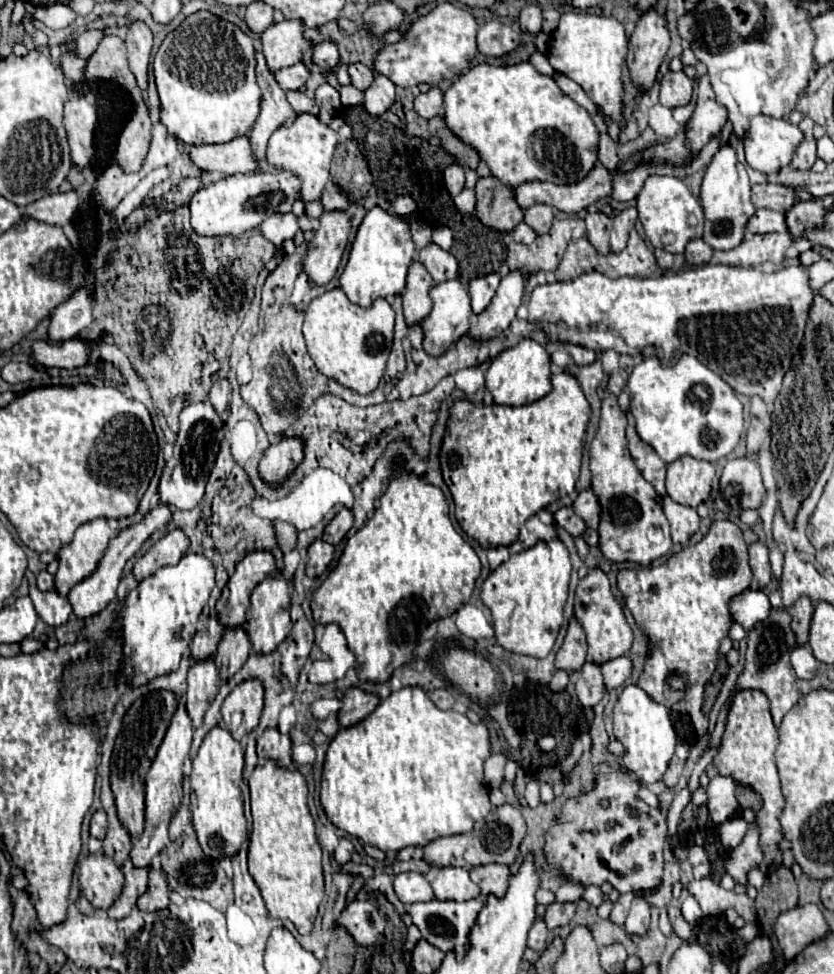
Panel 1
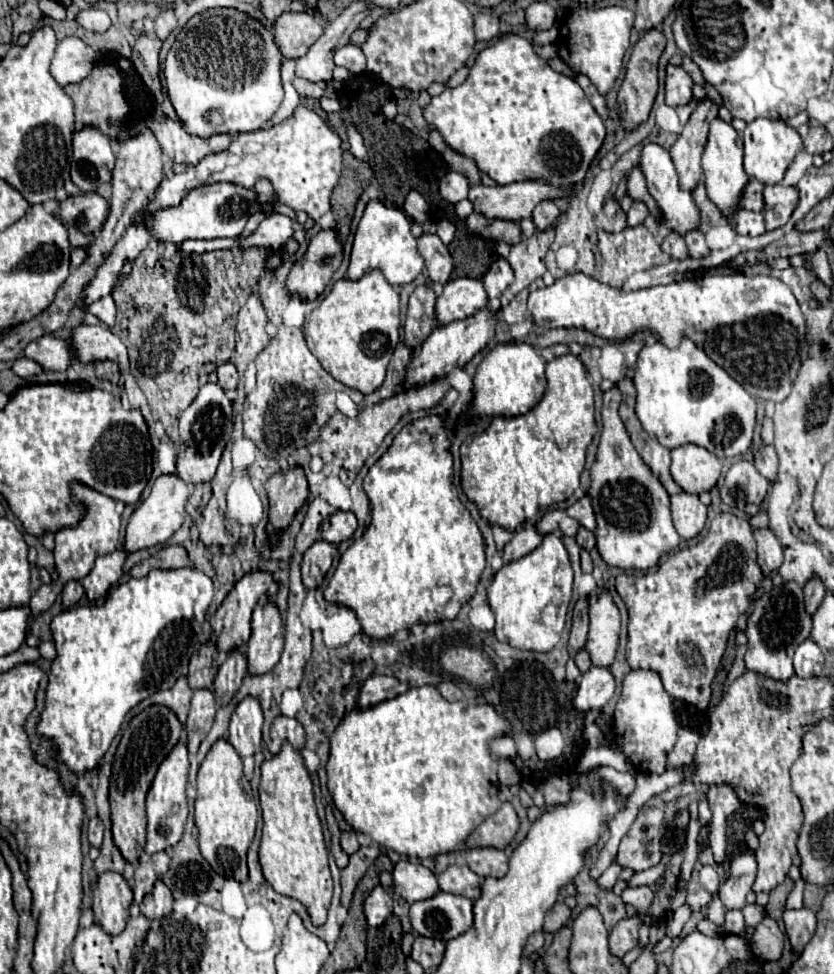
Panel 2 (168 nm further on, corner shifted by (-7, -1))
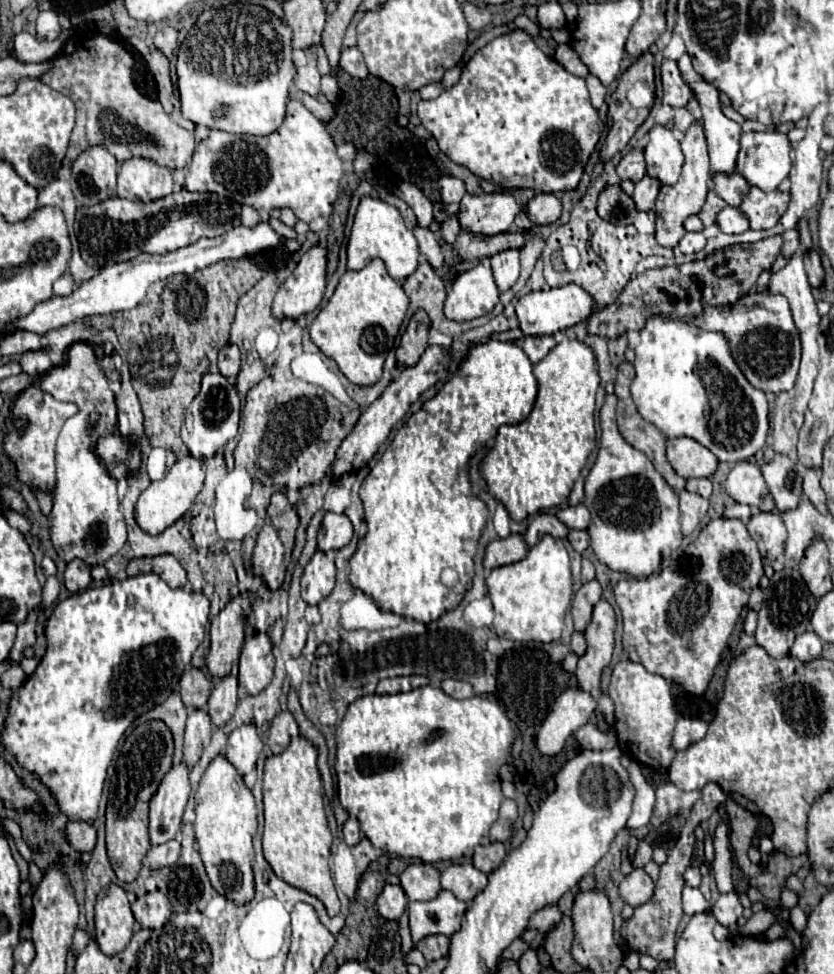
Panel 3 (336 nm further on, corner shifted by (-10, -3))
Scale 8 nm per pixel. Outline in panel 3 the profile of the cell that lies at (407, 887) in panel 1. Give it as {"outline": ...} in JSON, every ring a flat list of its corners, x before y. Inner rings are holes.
{"outline":[[410,864,400,874,400,886,404,888,408,900,432,900,438,896,440,872,432,864]]}

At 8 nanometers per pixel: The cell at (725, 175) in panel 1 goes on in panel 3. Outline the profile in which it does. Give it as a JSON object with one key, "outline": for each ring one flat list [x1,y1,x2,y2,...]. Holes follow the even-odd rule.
{"outline":[[684,54,684,56,678,60,678,68,680,68,682,78,684,78,686,84,690,86,692,94,696,96,696,100,698,100,698,104,700,104,700,110,702,110,702,124,704,124,704,134,706,134,708,154,710,154,710,172,712,172,712,174,718,174,718,172,730,174,730,172,734,172,734,170,736,170,736,156,738,156,738,150,740,150,740,134,742,134,740,124,736,124,734,120,730,120,730,118,724,116,722,104,720,104,720,100,718,100,720,92,718,92,710,82,706,82,700,74,694,72,688,54]]}

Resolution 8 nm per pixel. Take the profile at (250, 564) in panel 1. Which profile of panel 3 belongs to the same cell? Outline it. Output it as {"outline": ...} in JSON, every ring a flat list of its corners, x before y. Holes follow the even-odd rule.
{"outline":[[250,594,233,599,210,625,210,654,206,656,206,670,210,678,224,678,240,658,244,642,244,616,242,610,252,604]]}

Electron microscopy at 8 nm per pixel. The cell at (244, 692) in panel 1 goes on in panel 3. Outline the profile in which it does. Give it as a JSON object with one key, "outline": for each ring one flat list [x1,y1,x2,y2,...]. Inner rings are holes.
{"outline":[[246,724,230,734,224,756,238,770,238,774,246,774,256,766,260,750,262,750,262,742,258,738,256,728]]}

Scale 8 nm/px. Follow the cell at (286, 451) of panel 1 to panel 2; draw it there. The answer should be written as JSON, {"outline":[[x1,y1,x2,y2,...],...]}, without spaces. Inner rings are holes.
{"outline":[[293,466,287,472,273,474,265,484,269,496,269,532,275,534,289,526,295,512,305,504,309,496,309,484,301,466]]}

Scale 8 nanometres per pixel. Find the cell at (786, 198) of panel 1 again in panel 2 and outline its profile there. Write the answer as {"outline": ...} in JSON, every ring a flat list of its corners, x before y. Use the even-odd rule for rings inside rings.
{"outline":[[751,180,743,192,741,198,741,208,745,210,755,210,755,212,763,212,765,210,765,200,763,200,763,188,765,184,761,184,759,180]]}

